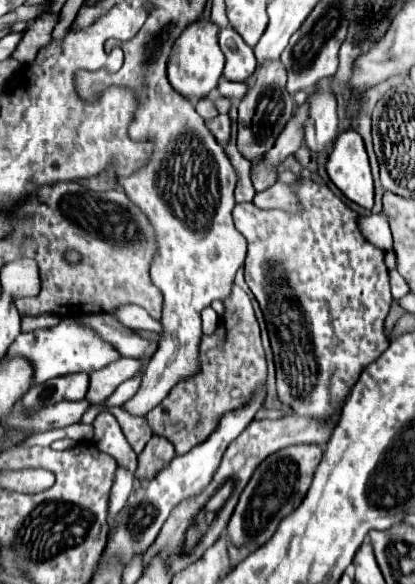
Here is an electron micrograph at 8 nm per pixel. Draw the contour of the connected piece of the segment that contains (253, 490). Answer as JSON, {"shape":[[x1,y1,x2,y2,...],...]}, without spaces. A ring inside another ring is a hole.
{"shape":[[293,445,269,455,255,469,227,525,227,533,231,537,233,547,255,551,263,543,267,543,267,539,271,539,281,519,291,515,291,511,295,511,295,507,299,507,299,503,305,499,321,455,323,451,317,445]]}

